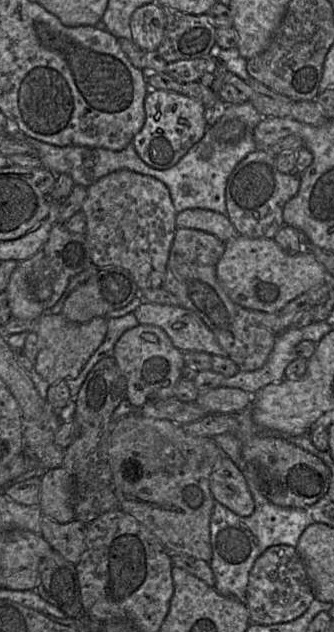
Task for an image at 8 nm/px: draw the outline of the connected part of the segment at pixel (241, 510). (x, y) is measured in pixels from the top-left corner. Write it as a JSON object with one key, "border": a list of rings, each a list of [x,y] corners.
{"border":[[[222,456],[210,477],[210,491],[215,502],[236,515],[249,517],[254,512],[254,500],[246,479],[239,467]]]}

